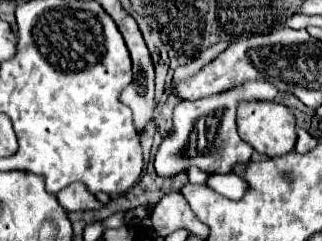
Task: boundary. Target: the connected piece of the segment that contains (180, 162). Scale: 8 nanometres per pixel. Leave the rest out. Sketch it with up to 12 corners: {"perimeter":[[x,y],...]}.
{"perimeter":[[269,81],[181,101],[155,171],[233,173],[253,147],[235,125],[241,99],[273,101]]}

